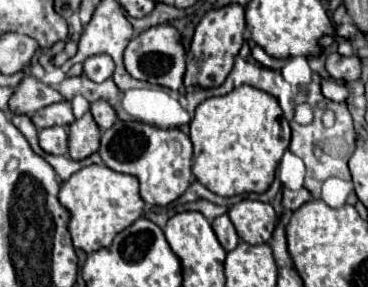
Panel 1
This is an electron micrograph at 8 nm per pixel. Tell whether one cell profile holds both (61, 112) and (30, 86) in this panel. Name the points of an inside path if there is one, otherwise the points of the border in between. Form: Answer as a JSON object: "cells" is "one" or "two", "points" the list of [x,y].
{"cells":"two","points":[[30,115],[37,112],[37,110],[41,110],[41,108],[45,108],[45,106],[56,104],[57,102],[61,102],[61,100],[64,99]]}

